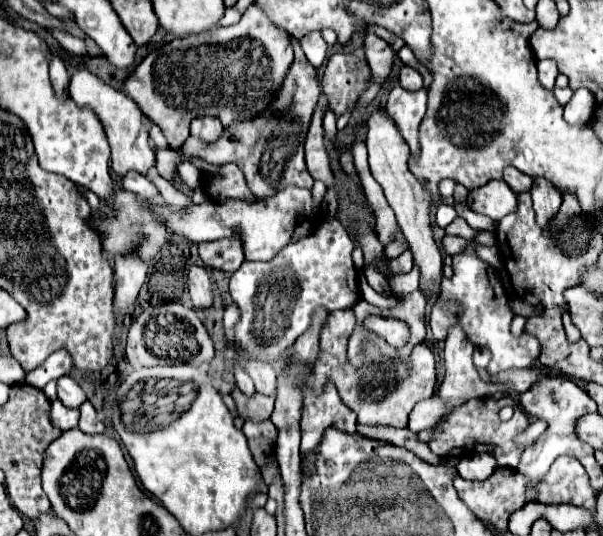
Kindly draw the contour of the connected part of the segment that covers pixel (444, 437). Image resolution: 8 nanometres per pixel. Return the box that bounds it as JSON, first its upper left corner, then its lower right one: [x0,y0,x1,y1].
[427,395,529,467]

